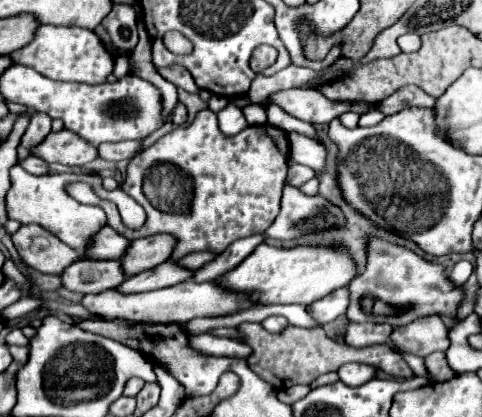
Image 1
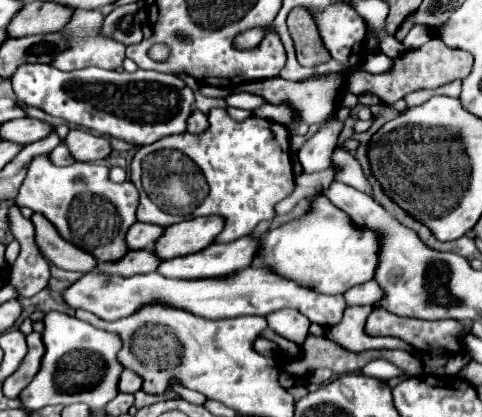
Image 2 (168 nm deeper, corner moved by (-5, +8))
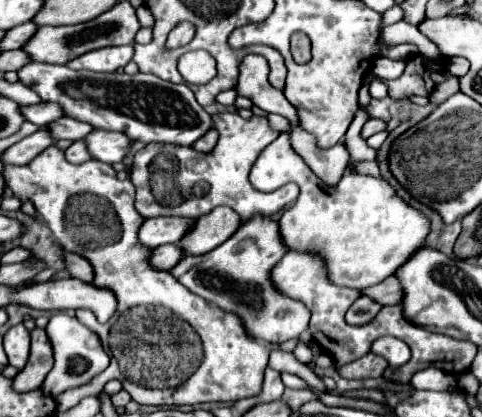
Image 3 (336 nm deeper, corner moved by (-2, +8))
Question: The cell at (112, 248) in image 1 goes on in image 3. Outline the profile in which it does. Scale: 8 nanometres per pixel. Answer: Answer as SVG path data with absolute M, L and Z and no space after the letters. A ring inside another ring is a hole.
M160 216L160 218L146 218L142 228L138 230L138 240L146 248L156 248L162 244L176 244L186 230L190 230L194 220L180 220L174 216Z

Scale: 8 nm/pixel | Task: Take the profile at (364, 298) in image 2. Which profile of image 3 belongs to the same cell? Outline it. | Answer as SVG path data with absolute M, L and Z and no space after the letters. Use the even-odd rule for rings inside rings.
M390 276L390 278L382 280L376 286L364 288L362 294L368 296L368 298L372 298L372 300L376 300L382 306L386 306L386 304L398 304L398 300L400 300L400 284L398 284L398 280L394 280Z

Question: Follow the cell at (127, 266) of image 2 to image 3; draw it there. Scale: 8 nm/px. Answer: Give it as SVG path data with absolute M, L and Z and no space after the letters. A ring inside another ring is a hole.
M164 244L164 246L154 248L154 250L150 252L148 262L150 262L156 270L170 270L180 258L182 258L182 252L176 248L176 244Z

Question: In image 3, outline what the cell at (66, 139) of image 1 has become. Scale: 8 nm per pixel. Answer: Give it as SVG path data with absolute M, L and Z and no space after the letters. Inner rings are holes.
M92 130L84 138L84 144L86 144L92 160L114 164L114 162L120 162L126 156L130 140L126 138L126 134L120 134L120 132Z

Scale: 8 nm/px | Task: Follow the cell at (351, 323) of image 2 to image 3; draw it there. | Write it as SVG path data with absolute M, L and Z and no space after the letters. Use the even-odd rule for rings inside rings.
M361 295L346 312L346 320L350 324L366 324L380 312L380 308L382 306L378 306L376 301Z

